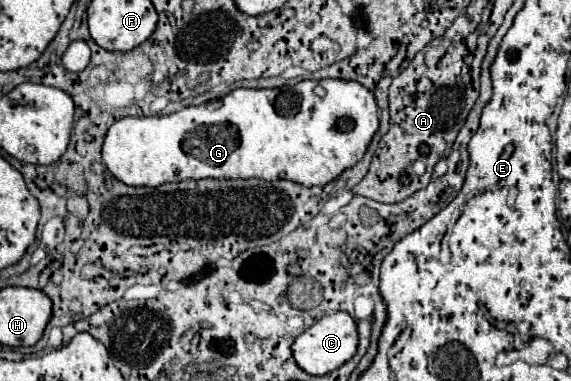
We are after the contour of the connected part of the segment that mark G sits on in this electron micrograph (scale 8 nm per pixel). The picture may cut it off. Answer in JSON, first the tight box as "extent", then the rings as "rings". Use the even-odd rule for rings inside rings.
{"extent":[103,80,379,186],"rings":[[[301,80],[293,86],[251,90],[237,88],[223,98],[223,104],[209,110],[205,104],[187,106],[167,116],[131,116],[117,120],[103,142],[107,170],[129,186],[161,186],[167,182],[201,178],[263,178],[293,180],[303,186],[317,186],[335,180],[345,168],[357,164],[379,128],[377,102],[371,90],[353,80]]]}

